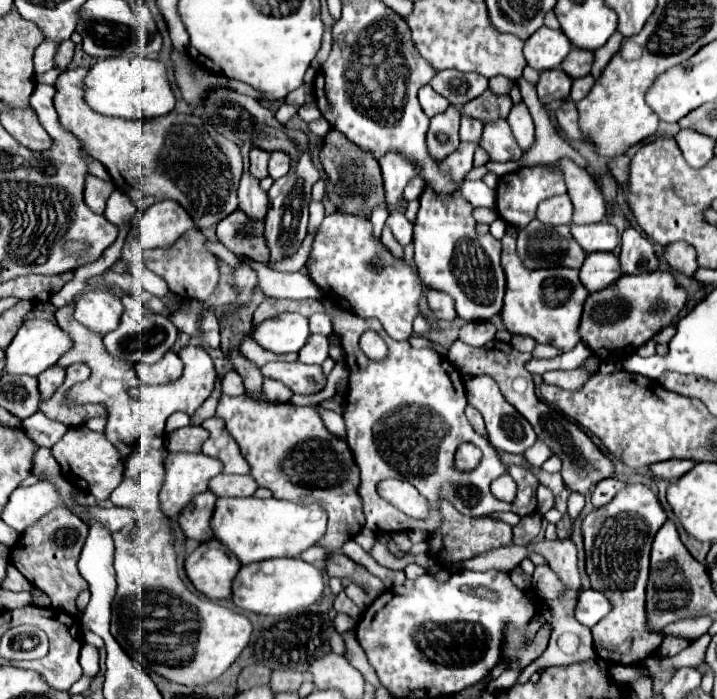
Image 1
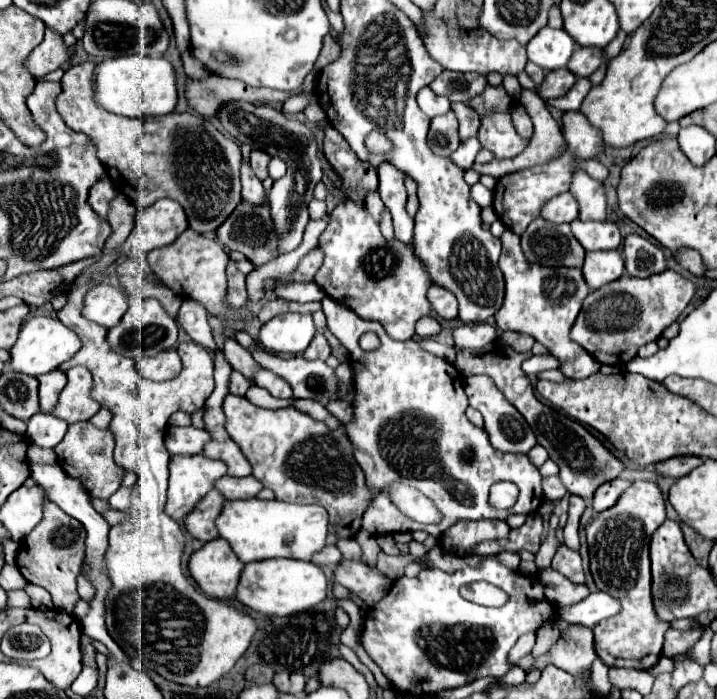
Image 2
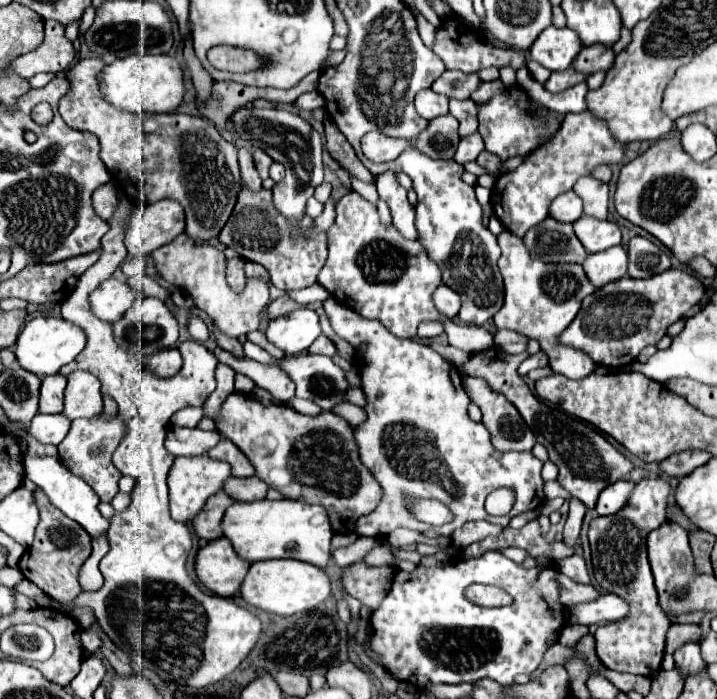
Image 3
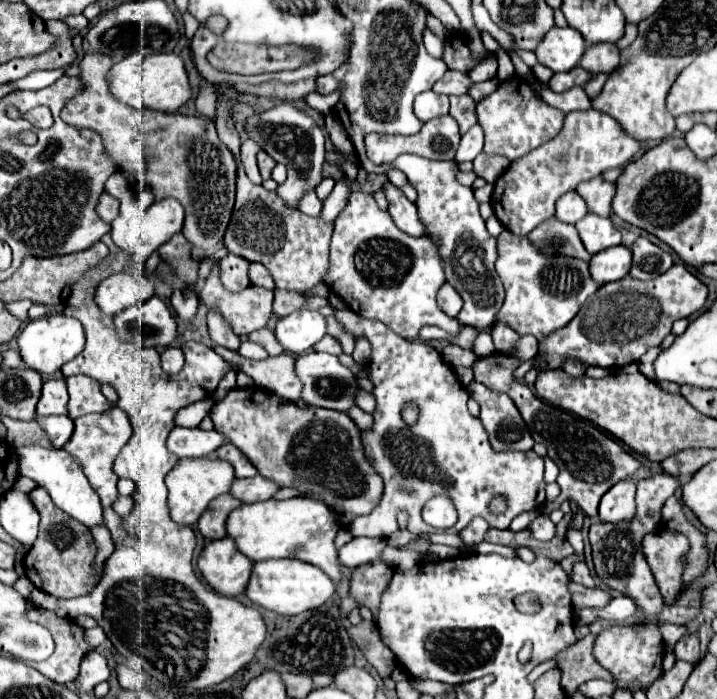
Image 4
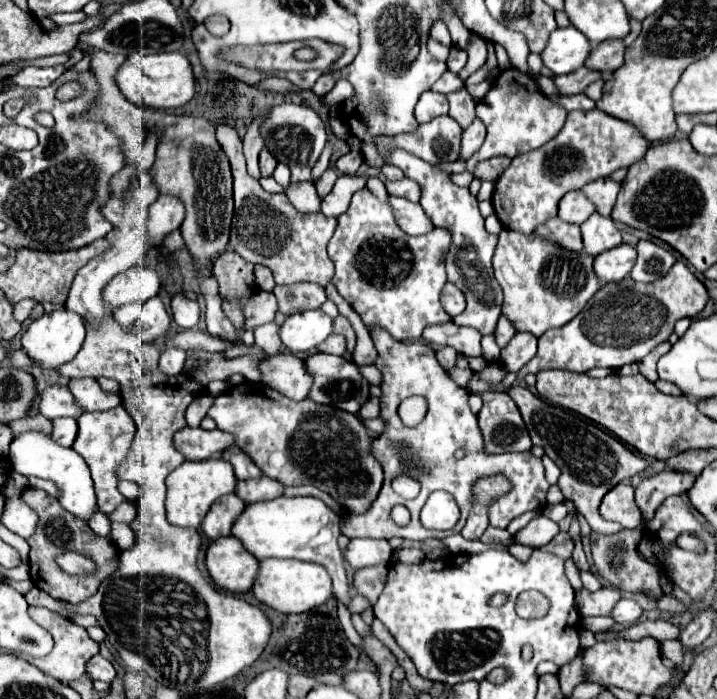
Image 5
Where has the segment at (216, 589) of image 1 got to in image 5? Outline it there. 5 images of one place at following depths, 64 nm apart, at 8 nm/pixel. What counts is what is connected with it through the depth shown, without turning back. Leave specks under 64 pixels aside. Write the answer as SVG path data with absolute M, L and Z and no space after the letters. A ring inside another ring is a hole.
M234 536L212 542L206 550L204 566L214 584L232 594L248 592L258 574L258 560Z

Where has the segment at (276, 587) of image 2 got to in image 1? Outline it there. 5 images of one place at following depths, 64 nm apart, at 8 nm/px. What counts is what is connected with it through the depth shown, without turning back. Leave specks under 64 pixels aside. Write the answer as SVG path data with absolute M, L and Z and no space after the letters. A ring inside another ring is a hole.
M272 558L242 566L232 582L232 602L248 612L264 616L286 616L300 608L306 608L322 596L324 578L322 570L300 558Z

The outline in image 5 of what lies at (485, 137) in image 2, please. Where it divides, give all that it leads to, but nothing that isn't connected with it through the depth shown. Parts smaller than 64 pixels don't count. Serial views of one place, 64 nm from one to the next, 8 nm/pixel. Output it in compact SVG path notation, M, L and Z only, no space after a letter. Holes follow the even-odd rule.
M514 68L502 72L496 78L492 90L476 104L476 116L484 122L488 134L486 134L486 142L482 144L482 148L474 154L474 158L470 158L466 162L468 172L474 172L474 166L480 160L494 158L494 156L514 158L518 154L540 148L542 144L552 140L566 122L566 110L552 104L538 90L534 78L530 78L528 74L522 74Z

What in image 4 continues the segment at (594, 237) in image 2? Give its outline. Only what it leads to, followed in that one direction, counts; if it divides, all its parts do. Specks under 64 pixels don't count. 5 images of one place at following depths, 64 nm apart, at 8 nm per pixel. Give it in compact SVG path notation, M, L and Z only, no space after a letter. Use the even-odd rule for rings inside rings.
M596 214L584 216L584 220L576 222L576 230L580 232L580 240L590 254L602 252L610 246L620 244L620 232L614 228L610 218L600 218Z

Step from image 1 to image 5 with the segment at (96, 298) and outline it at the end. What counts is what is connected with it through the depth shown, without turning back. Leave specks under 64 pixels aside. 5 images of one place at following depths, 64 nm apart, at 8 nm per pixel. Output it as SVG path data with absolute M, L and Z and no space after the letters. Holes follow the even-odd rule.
M132 266L130 270L114 276L102 296L104 302L110 310L122 306L122 304L130 304L130 302L146 302L148 298L156 296L160 290L160 276L156 274L156 270L146 268L146 266Z

